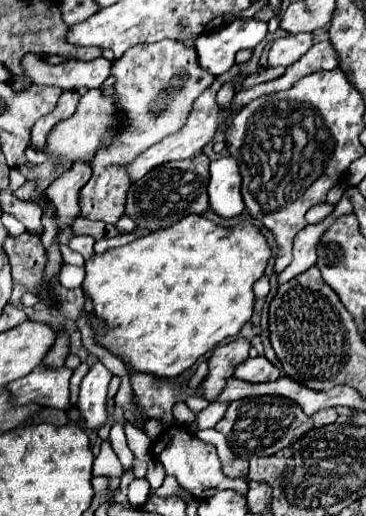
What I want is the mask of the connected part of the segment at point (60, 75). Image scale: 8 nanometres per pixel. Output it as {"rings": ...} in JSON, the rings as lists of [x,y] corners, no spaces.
{"rings":[[[23,55],[21,71],[37,85],[51,85],[63,90],[77,90],[77,87],[101,87],[109,77],[111,61],[99,57],[93,61],[63,61],[57,65],[45,63],[35,55]]]}

